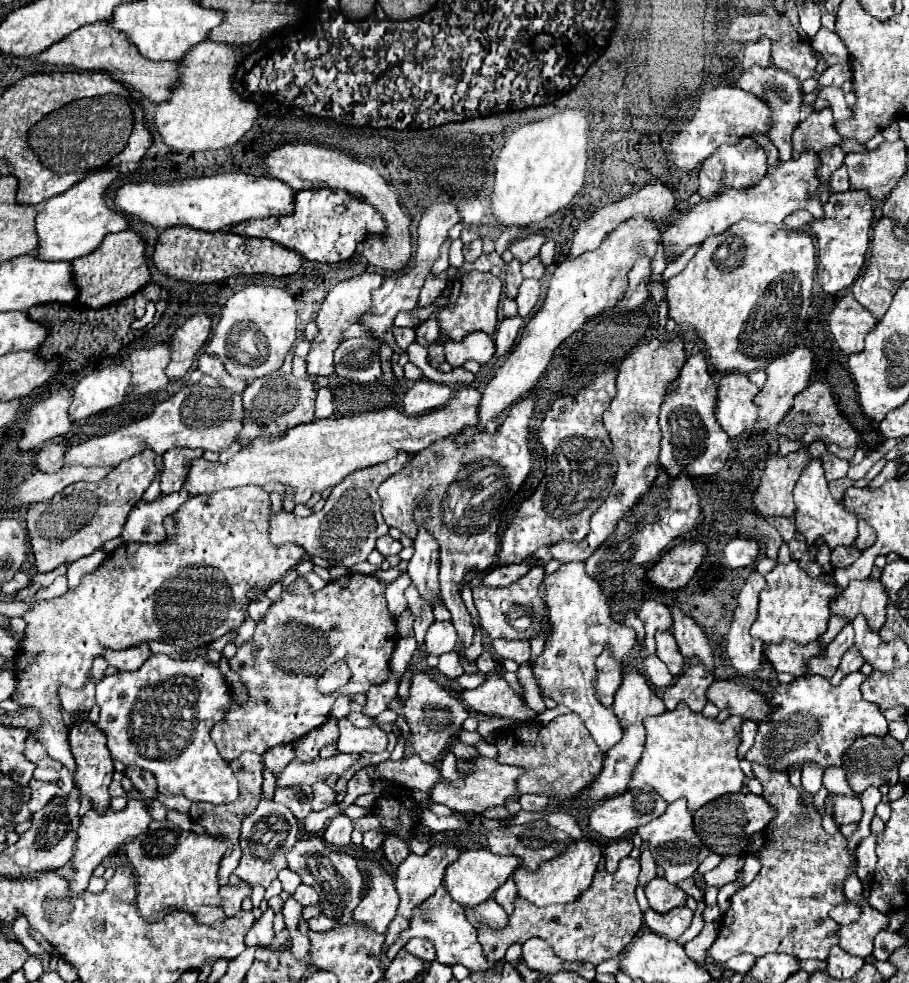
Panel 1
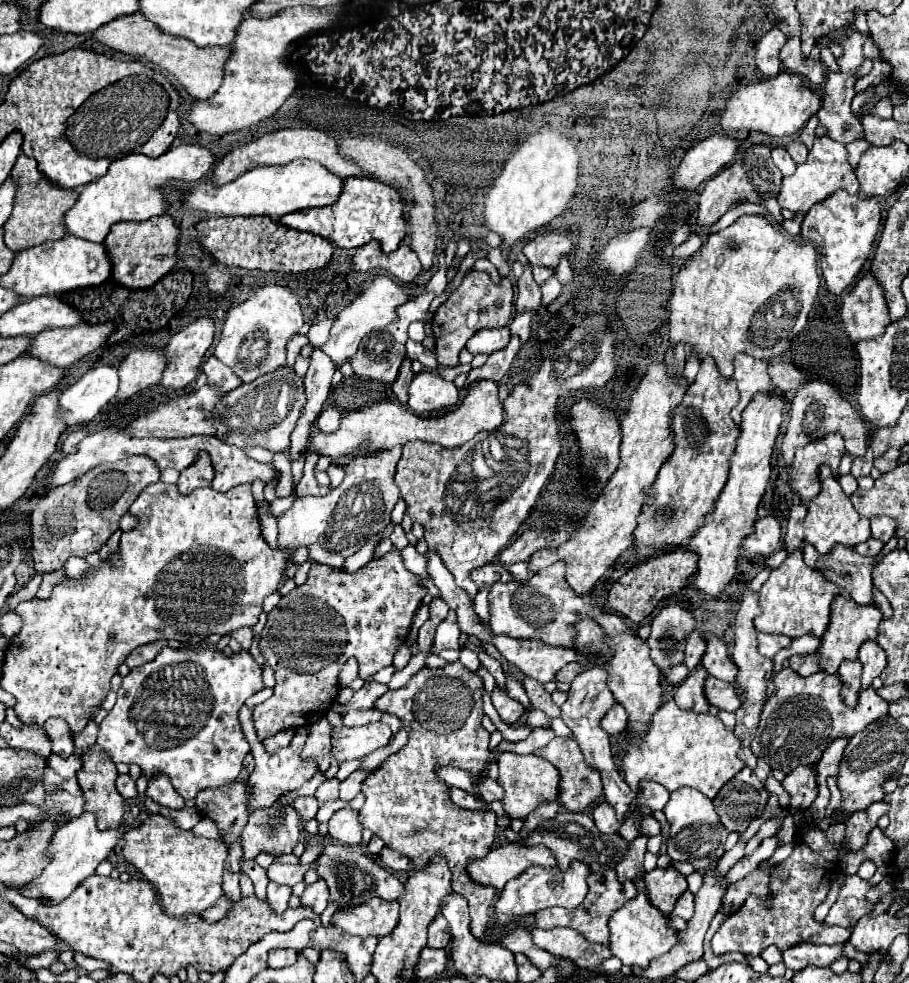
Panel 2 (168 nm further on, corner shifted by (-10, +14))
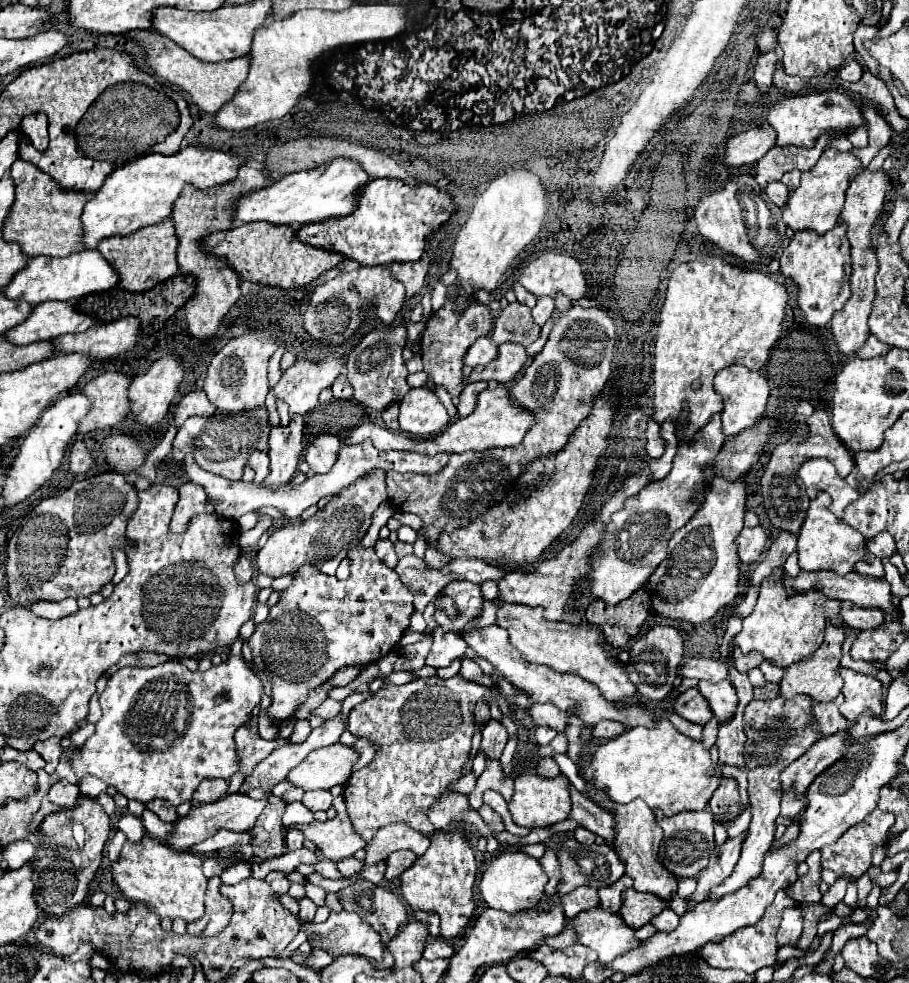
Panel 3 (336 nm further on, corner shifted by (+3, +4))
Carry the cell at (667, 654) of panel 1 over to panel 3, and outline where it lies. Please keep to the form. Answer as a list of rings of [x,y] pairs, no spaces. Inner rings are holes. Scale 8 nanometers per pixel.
[[[690,658],[682,666],[682,676],[708,680],[708,682],[716,684],[716,682],[722,682],[728,678],[728,670],[730,670],[730,664],[726,664],[726,662],[706,660],[706,658]]]

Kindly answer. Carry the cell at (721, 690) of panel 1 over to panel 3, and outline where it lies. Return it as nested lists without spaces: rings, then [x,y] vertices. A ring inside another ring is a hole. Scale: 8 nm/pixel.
[[[690,688],[686,692],[682,692],[676,702],[674,702],[674,712],[678,716],[682,716],[684,720],[690,720],[694,724],[704,726],[706,722],[710,722],[710,708],[706,708],[706,700],[702,700],[700,692],[696,688]]]

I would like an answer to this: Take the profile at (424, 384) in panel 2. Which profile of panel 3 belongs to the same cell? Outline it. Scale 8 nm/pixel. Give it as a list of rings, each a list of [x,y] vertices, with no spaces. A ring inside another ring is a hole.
[[[412,388],[400,402],[400,430],[424,440],[440,434],[450,418],[440,398],[426,388]]]

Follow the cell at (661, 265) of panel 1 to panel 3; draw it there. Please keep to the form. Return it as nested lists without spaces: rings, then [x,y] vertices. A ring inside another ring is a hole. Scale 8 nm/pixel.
[[[758,126],[748,132],[742,132],[734,138],[730,138],[726,142],[726,146],[722,148],[722,152],[724,152],[722,168],[756,164],[768,150],[772,150],[776,146],[778,146],[776,136],[770,126],[766,126],[766,128]]]

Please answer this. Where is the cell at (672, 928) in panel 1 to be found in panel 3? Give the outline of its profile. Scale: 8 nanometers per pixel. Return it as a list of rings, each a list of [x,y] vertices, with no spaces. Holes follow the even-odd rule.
[[[666,908],[666,910],[662,910],[662,914],[658,914],[658,916],[654,916],[652,920],[650,920],[650,924],[656,928],[656,930],[660,930],[660,932],[670,932],[670,930],[674,930],[674,926],[678,926],[678,916],[674,914],[674,910],[672,908]]]

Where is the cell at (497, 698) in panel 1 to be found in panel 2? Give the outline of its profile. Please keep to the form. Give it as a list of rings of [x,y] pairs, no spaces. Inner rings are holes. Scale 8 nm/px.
[[[495,686],[495,690],[491,692],[491,700],[493,700],[493,706],[495,710],[499,712],[501,720],[507,722],[507,724],[515,724],[521,714],[523,714],[523,704],[519,700],[513,700],[505,690],[501,690],[499,686]]]

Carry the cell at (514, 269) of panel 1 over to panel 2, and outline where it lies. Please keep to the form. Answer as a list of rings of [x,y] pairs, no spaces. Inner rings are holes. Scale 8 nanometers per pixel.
[[[529,262],[523,266],[523,274],[517,280],[515,308],[517,308],[517,312],[523,312],[523,310],[535,312],[541,308],[541,290],[531,276],[531,264]]]

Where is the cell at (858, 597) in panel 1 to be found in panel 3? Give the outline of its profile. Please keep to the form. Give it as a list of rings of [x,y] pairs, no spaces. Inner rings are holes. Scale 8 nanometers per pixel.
[[[826,624],[824,628],[824,642],[820,644],[820,648],[808,656],[806,660],[800,660],[798,664],[792,664],[784,670],[784,678],[780,682],[780,696],[790,700],[796,694],[804,694],[810,696],[814,702],[830,702],[840,694],[842,688],[842,678],[838,676],[838,668],[840,668],[840,656],[842,656],[842,642],[844,642],[844,626],[834,628],[832,624]]]

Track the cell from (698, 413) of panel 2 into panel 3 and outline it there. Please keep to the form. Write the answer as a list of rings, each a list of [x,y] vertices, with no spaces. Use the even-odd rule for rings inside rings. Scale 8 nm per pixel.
[[[714,416],[694,436],[692,442],[680,442],[672,472],[664,480],[642,488],[642,492],[630,496],[624,502],[622,510],[612,514],[610,522],[606,524],[602,544],[598,544],[600,550],[592,552],[590,556],[590,572],[586,578],[590,580],[592,598],[614,606],[642,588],[650,572],[654,572],[654,568],[666,558],[666,544],[670,536],[678,528],[686,526],[686,522],[702,506],[702,500],[706,496],[706,488],[702,484],[702,466],[714,460],[722,444],[722,420],[720,416]]]

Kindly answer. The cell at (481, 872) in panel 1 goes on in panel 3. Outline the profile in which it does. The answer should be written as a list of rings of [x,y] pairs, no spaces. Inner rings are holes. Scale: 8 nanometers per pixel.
[[[506,852],[506,854],[500,854],[484,872],[480,880],[480,892],[490,908],[512,914],[512,912],[534,908],[534,904],[538,904],[544,894],[546,882],[548,882],[548,876],[536,858],[528,856],[526,852]]]

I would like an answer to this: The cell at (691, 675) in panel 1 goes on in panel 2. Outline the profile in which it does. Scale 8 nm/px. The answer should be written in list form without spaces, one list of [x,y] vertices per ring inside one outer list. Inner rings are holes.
[[[701,666],[691,672],[675,690],[675,702],[683,710],[695,710],[695,712],[707,712],[709,702],[705,698],[705,680],[707,670]]]

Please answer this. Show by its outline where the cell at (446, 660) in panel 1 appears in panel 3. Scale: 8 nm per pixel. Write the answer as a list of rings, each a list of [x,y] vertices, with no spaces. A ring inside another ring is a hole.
[[[464,658],[464,660],[462,660],[460,676],[462,676],[462,678],[466,678],[466,680],[472,680],[472,682],[484,684],[484,686],[488,686],[488,688],[492,688],[492,686],[494,686],[492,676],[484,674],[484,672],[482,672],[482,668],[480,668],[474,660],[468,660],[468,658]]]

